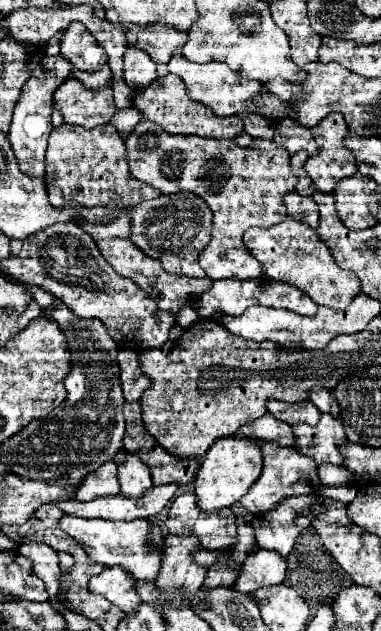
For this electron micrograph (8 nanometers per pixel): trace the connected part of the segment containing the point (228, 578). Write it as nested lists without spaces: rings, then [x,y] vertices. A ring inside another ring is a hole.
[[[216,563],[216,567],[212,567],[212,571],[208,571],[204,587],[212,589],[212,587],[228,587],[236,581],[236,571],[232,573],[232,567],[224,567],[224,563]]]

